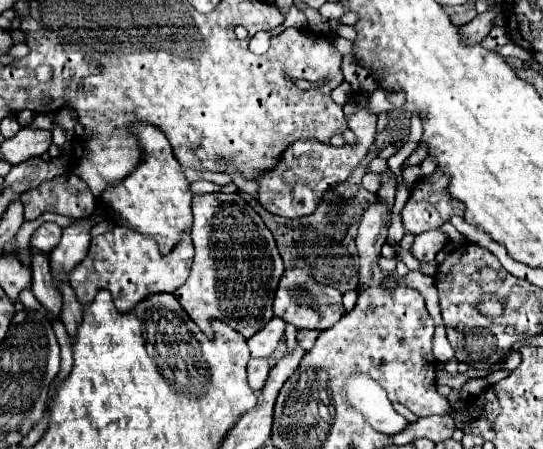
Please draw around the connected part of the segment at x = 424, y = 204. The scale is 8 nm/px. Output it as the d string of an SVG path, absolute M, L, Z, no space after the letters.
M435 171L427 179L419 179L411 189L411 197L401 211L401 219L407 233L419 235L429 229L441 227L451 215L463 215L463 203L447 195L447 177Z

